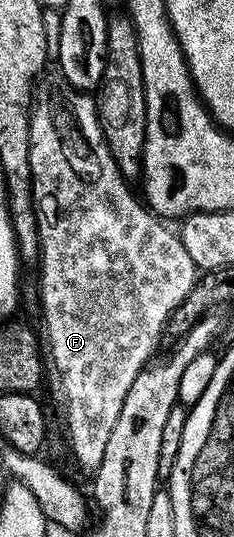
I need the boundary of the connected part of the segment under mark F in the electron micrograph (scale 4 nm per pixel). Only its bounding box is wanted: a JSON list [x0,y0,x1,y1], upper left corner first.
[30,72,196,471]

